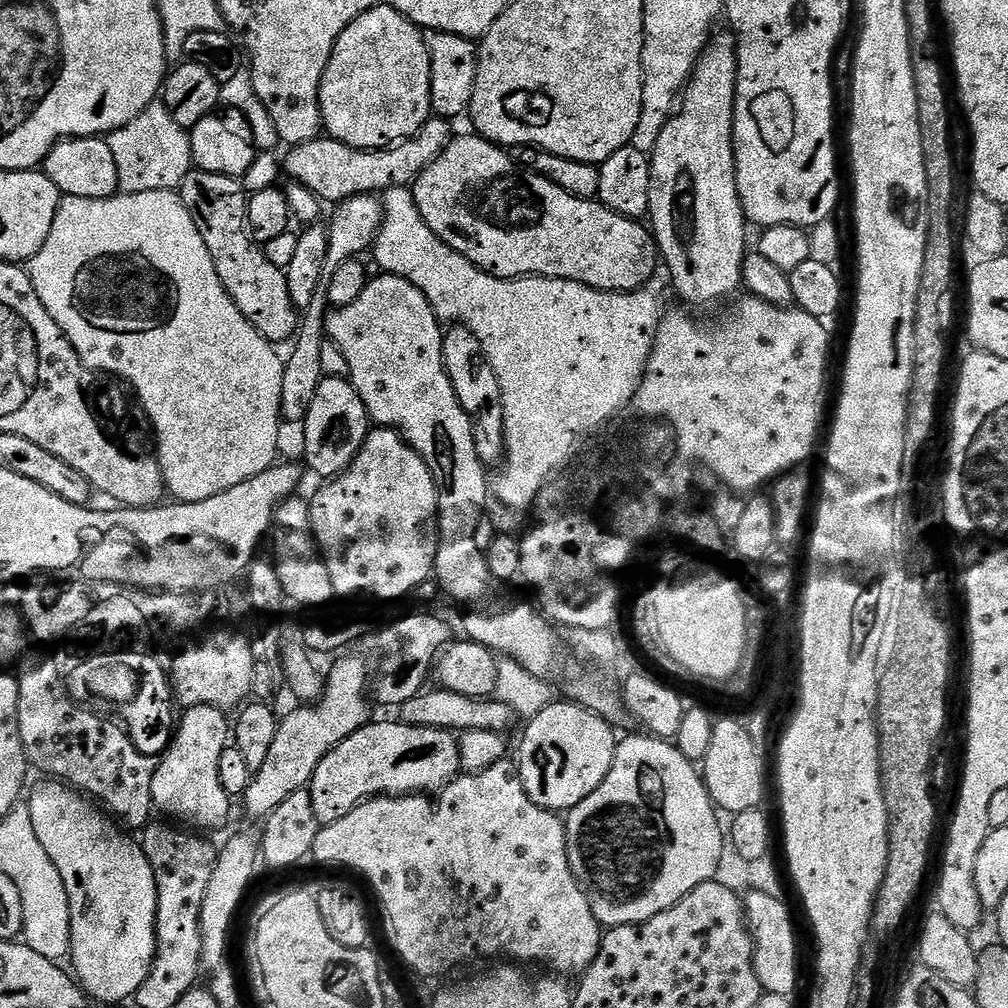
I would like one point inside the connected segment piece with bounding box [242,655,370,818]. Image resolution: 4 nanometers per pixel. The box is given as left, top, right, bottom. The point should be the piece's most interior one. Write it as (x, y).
(304, 737)

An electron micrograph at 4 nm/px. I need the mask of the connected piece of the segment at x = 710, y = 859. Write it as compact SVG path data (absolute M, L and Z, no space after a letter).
M651 734L639 735L628 736L625 740L623 737L617 743L614 763L610 766L602 786L598 786L598 790L594 790L594 794L590 794L585 800L578 802L578 806L574 806L566 816L564 833L566 834L566 850L568 851L570 870L590 902L590 910L594 910L594 918L605 929L630 926L631 924L642 925L650 918L662 914L662 910L670 910L675 904L682 902L682 898L686 898L686 894L690 894L690 890L702 886L707 880L717 879L718 873L716 871L720 868L720 859L724 856L724 848L726 852L726 832L725 829L724 832L720 829L720 820L716 817L718 809L712 803L708 787L705 786L704 777L698 771L697 765L693 761L687 760L675 743L661 740Z

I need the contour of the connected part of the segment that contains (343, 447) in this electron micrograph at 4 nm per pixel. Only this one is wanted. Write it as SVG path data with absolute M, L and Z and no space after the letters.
M325 376L318 386L318 394L314 394L314 402L310 402L310 410L302 421L304 428L304 456L308 464L317 472L320 478L331 478L346 471L354 462L354 458L362 450L370 431L370 417L362 398L356 393L351 379Z

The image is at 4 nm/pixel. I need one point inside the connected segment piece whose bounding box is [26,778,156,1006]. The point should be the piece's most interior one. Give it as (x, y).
(111, 885)

